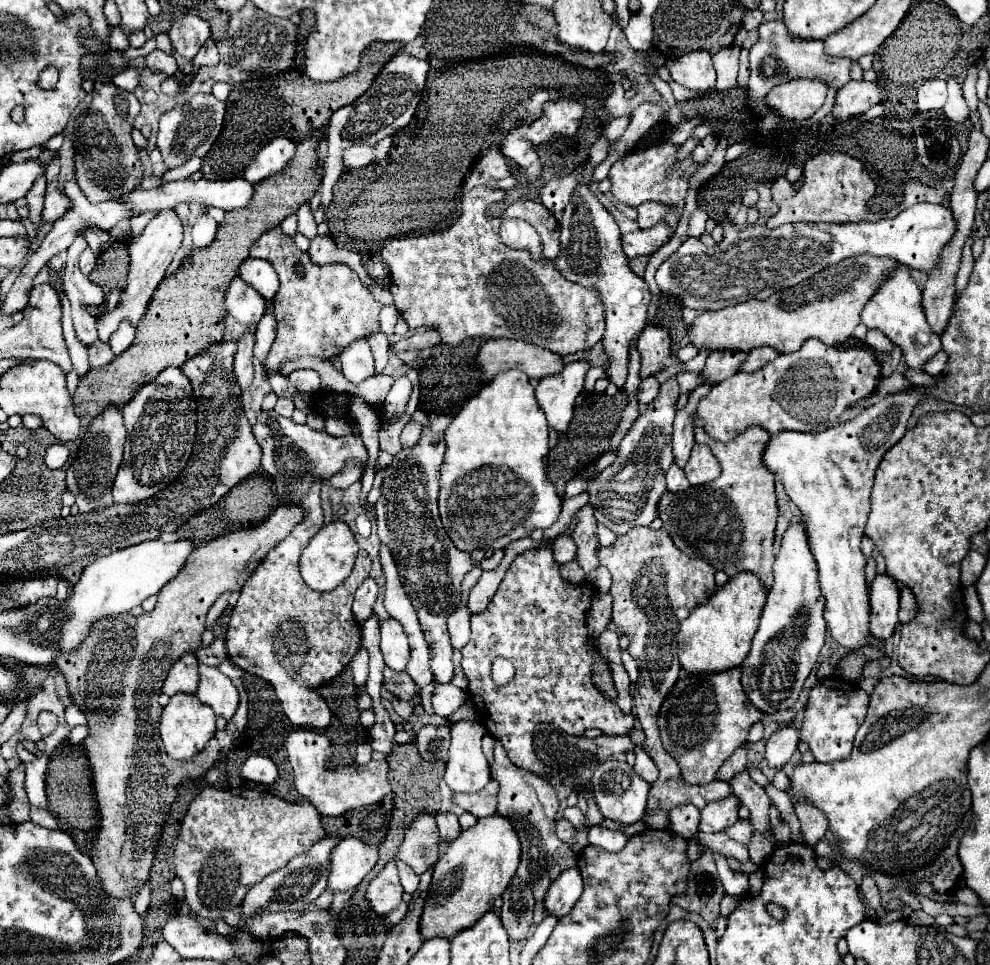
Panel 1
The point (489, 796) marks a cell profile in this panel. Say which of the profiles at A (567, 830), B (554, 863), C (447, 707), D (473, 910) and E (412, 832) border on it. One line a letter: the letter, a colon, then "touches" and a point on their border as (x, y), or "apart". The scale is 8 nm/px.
A: apart
B: touches (497, 794)
C: apart
D: touches (487, 815)
E: apart

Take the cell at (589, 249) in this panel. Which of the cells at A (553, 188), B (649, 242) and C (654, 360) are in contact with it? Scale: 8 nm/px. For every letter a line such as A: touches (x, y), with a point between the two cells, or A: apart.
A: touches (573, 190)
B: touches (623, 247)
C: touches (642, 330)

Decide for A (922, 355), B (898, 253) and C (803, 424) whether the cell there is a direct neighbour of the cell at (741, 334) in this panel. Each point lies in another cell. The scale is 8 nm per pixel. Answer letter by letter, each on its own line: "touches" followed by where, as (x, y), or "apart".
A: touches (875, 290)
B: touches (805, 279)
C: touches (815, 338)

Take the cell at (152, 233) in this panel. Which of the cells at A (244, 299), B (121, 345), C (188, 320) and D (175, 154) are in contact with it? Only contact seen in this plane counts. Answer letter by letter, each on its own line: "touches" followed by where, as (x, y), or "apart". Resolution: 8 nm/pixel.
A: apart
B: touches (119, 325)
C: touches (148, 301)
D: apart

